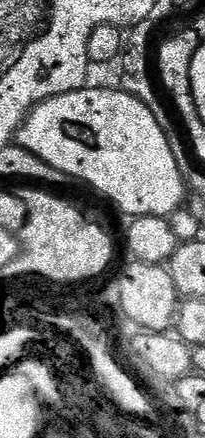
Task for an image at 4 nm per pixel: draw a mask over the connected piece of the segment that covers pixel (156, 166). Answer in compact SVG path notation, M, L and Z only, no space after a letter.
M90 89L73 90L41 102L22 124L21 146L40 156L40 160L52 164L52 168L56 168L67 179L79 178L80 181L87 182L92 189L111 198L129 216L169 219L170 215L183 209L185 202L182 201L188 195L188 187L176 164L176 156L172 156L172 148L168 144L168 136L164 136L164 128L156 124L156 116L152 116L148 107L125 89Z

